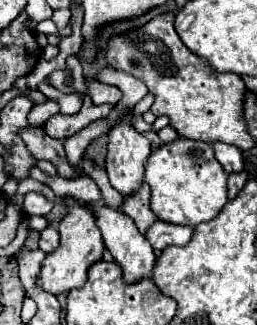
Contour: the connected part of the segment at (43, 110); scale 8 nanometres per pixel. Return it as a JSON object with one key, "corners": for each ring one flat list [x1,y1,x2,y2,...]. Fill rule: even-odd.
{"corners":[[47,100,45,103,36,104,28,114,29,125,33,127,41,127,49,117,59,111,59,104,57,104,55,100]]}

